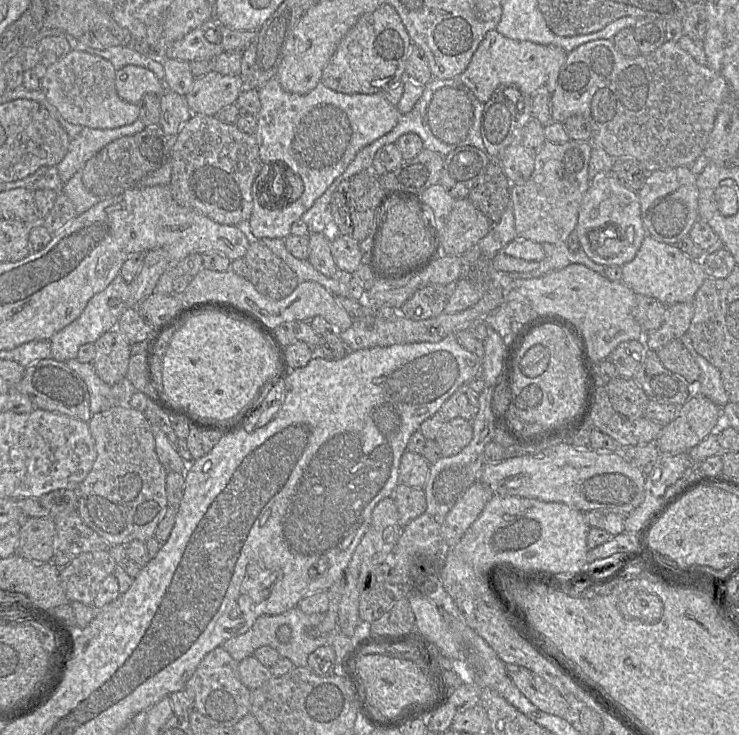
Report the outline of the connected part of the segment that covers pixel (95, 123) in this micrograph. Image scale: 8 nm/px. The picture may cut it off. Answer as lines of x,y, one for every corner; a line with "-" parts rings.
71,50
47,67
41,89
68,122
94,129
119,128
139,118
139,107
124,101
117,92
113,64
97,55

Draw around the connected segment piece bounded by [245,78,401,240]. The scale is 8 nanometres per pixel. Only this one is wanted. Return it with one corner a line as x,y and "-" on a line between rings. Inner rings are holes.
277,78
269,80
258,89
261,108
257,113
257,129
254,137
259,149
262,168
252,185
253,209
245,225
253,240
286,239
291,225
301,219
327,188
344,173
360,150
383,135
398,123
400,112
385,97
384,93
345,94
326,87
322,82
310,92
298,95
285,91
-
275,171
280,198
270,198
266,192
269,173

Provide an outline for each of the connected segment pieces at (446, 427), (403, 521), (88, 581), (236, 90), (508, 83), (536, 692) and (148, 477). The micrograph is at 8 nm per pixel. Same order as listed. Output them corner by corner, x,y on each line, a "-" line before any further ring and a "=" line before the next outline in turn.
457,417
445,421
440,427
436,438
434,439
441,451
443,457
449,457
459,453
467,446
473,436
471,421
462,417
=
399,483
391,496
399,513
399,525
403,528
410,521
420,516
426,509
423,488
413,488
=
108,551
84,552
60,568
60,579
70,602
93,605
102,581
113,574
116,562
=
213,70
196,78
185,98
193,114
215,116
225,107
236,104
239,94
244,88
245,81
240,75
222,75
=
495,29
487,32
468,67
458,78
482,104
489,101
496,88
502,89
503,95
510,95
510,90
507,89
510,87
521,95
552,94
566,57
567,52
555,45
508,39
=
506,664
506,672
520,692
541,711
565,718
568,702
560,692
531,670
=
118,405
93,414
88,425
95,441
97,457
87,477
76,488
78,514
110,545
127,545
134,540
146,542
155,535
168,507
167,471
157,456
151,424
140,411
129,405

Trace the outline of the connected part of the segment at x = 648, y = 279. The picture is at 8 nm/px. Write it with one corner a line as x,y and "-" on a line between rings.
646,235
635,258
623,265
622,282
636,295
652,297
665,306
676,303
690,303
707,275
702,266
701,256
693,260
676,245
657,241

